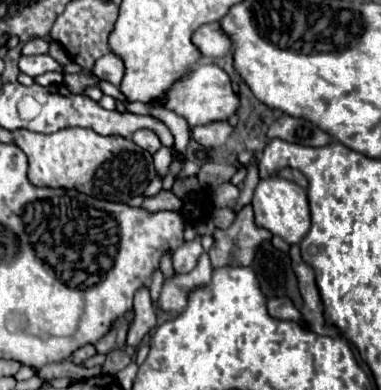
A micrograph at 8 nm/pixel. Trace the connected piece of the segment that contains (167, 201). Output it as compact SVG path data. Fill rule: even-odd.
M161 189L155 197L145 197L143 201L143 209L147 211L161 211L161 209L179 209L181 207L181 199L175 197L171 191Z

